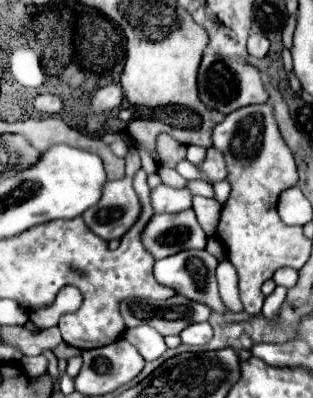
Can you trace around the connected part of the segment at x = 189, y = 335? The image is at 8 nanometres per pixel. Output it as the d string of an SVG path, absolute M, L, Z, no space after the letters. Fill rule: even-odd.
M201 322L201 324L191 324L179 336L181 336L183 344L187 344L187 346L199 346L199 344L207 344L211 340L213 330L211 330L209 322Z

